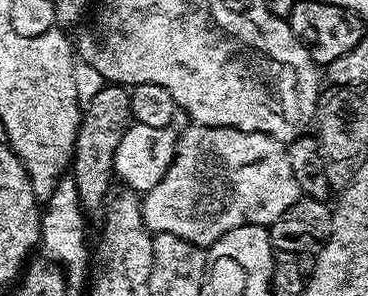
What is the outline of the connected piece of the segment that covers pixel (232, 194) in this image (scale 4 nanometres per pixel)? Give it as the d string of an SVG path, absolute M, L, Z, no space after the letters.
M195 122L187 126L189 128L184 133L179 133L172 164L161 178L161 182L164 183L164 204L168 204L164 212L168 212L168 216L188 217L188 212L180 212L184 204L194 204L197 210L202 212L214 212L219 208L220 224L212 224L212 228L208 228L204 236L196 236L196 232L200 232L200 228L196 228L200 220L180 220L180 224L160 224L160 188L154 185L151 190L143 193L140 206L144 227L149 232L155 234L161 232L163 228L176 228L176 236L180 236L183 240L190 240L201 246L210 246L222 234L243 224L267 226L274 223L278 218L282 218L282 214L290 206L294 206L296 200L301 199L298 182L295 181L294 170L291 169L290 158L287 157L288 149L281 141L261 132L247 132L241 128L211 128Z

